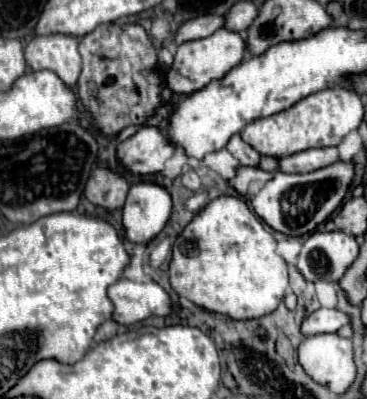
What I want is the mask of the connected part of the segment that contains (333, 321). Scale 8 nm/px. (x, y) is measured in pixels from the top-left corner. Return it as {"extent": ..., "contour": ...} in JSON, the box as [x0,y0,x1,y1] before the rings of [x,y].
{"extent":[300,307,350,337],"contour":[[[322,307],[322,309],[304,317],[304,323],[300,325],[300,331],[304,331],[304,335],[310,337],[310,335],[318,335],[318,333],[334,333],[342,325],[348,325],[348,323],[350,323],[348,315],[344,315],[336,309],[324,309]]]}

